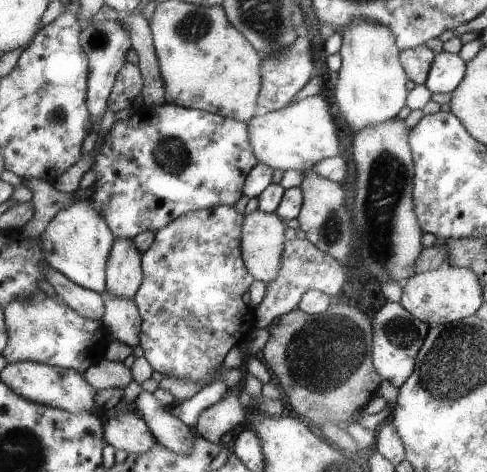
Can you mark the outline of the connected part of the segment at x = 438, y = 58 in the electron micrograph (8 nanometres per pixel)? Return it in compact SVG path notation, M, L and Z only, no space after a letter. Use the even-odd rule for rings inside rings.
M442 51L435 53L425 85L432 93L452 92L463 82L467 61L459 54Z

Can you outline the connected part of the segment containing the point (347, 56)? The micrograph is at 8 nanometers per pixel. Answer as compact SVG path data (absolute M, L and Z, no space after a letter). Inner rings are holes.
M356 20L348 26L348 30L342 36L342 46L339 53L342 57L342 64L338 72L338 80L334 86L334 96L342 118L346 124L356 133L362 128L382 124L404 108L406 104L406 94L411 87L407 79L406 71L402 68L399 60L400 48L396 41L395 34L386 24L376 24L376 20Z

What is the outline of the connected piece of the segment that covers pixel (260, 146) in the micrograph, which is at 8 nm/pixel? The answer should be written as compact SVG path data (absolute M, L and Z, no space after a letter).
M320 94L308 96L280 110L261 111L247 124L258 162L273 170L294 169L304 172L320 160L343 154L338 142L338 128L328 110L328 102Z

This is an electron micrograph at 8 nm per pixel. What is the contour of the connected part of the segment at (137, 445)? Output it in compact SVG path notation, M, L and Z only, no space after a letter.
M135 411L117 412L105 424L105 435L109 445L128 453L148 452L157 442L147 421Z

